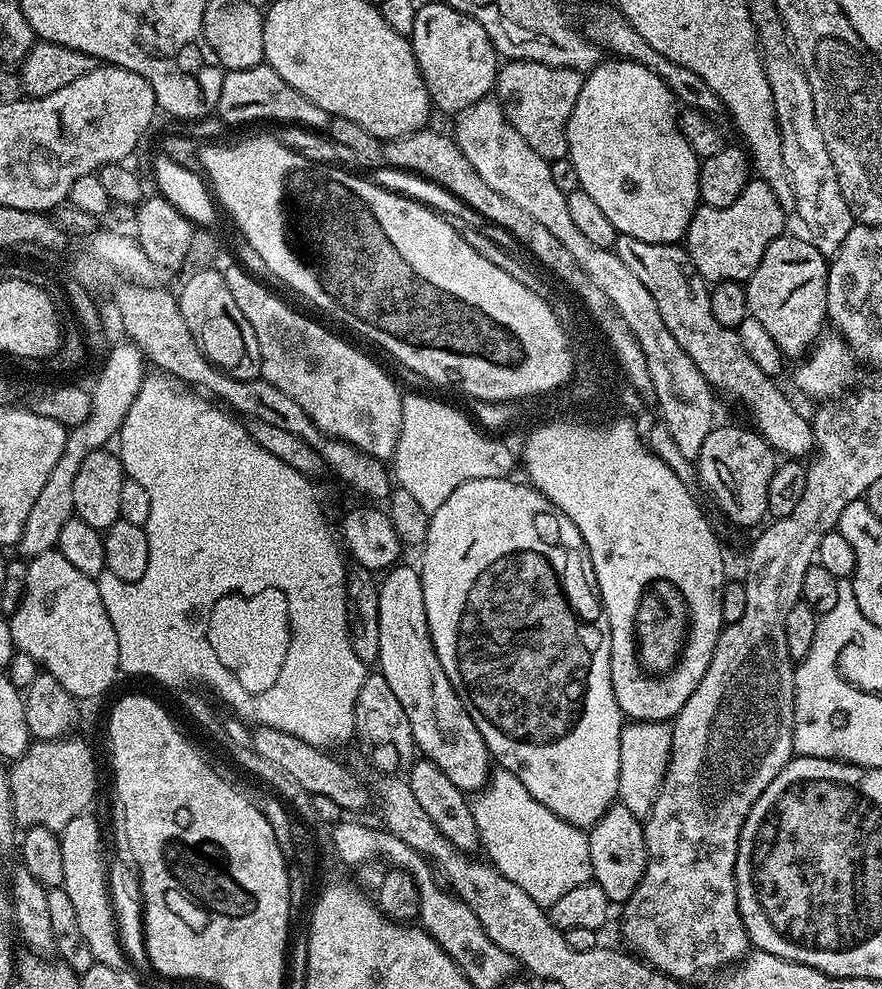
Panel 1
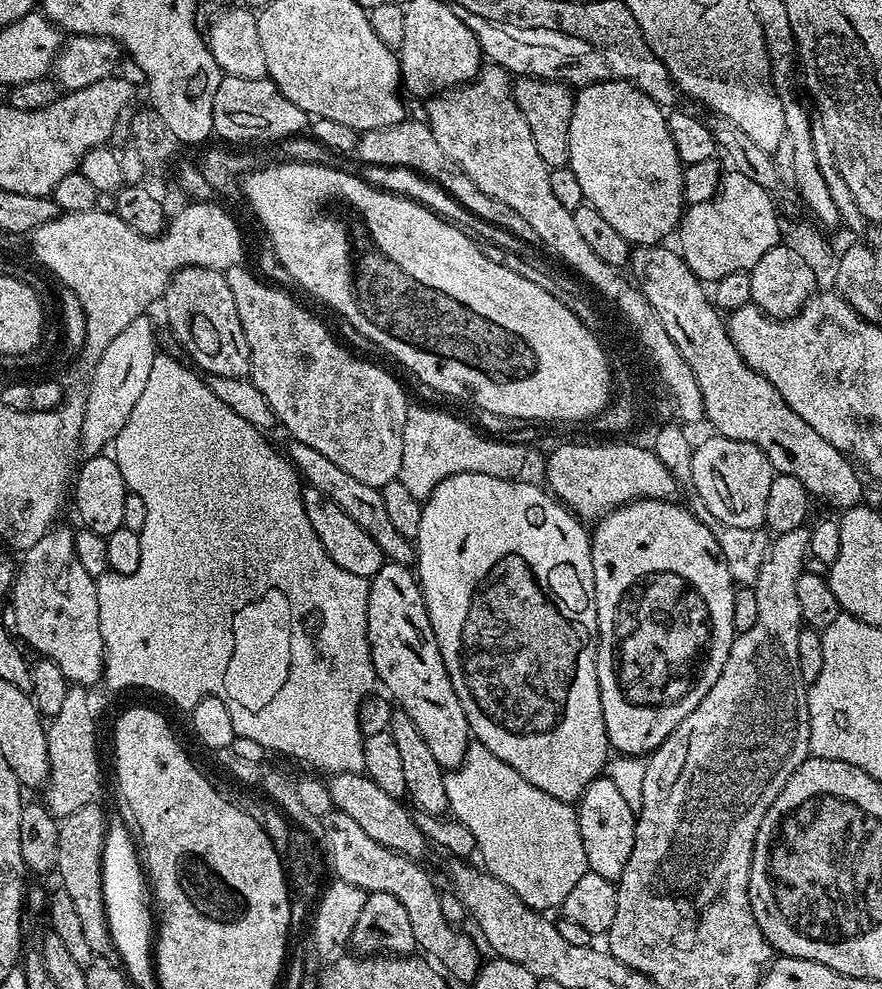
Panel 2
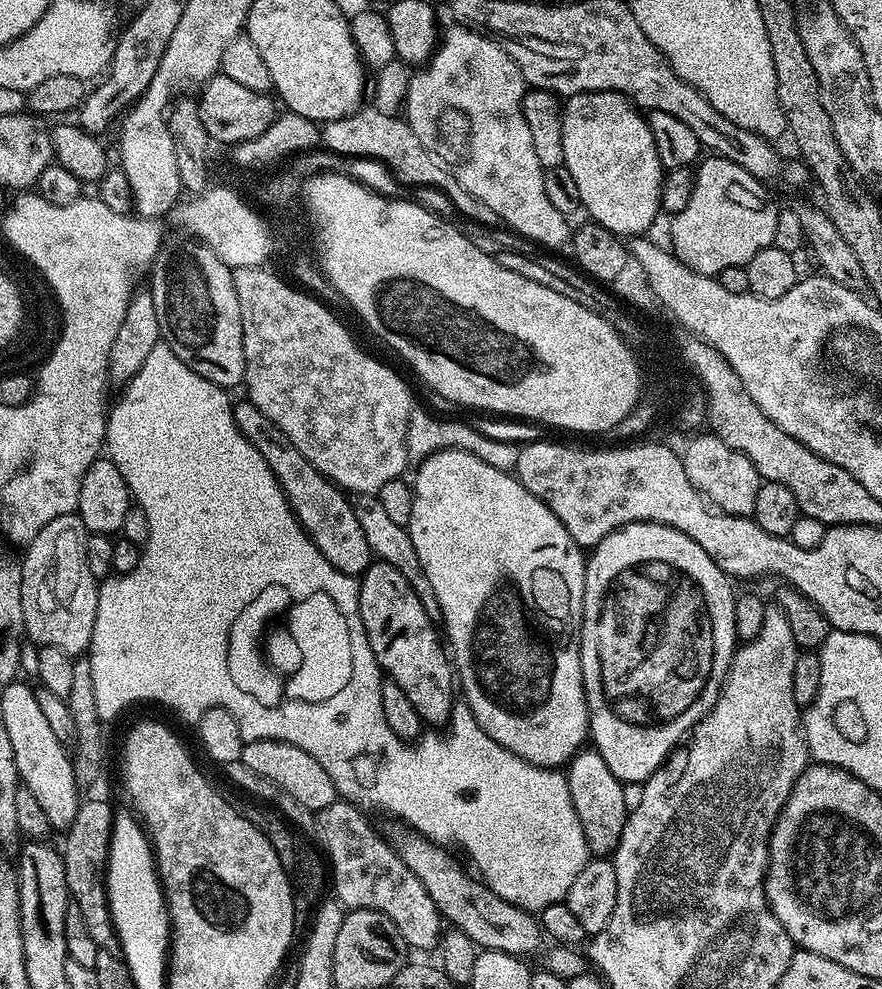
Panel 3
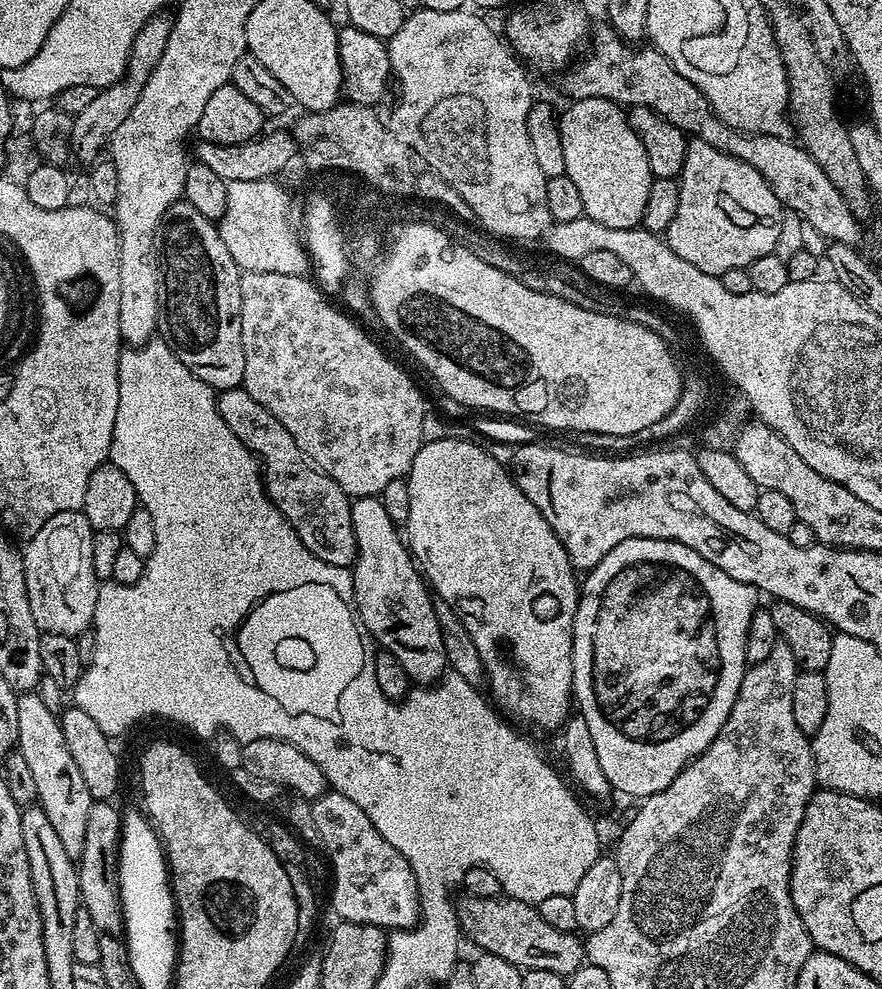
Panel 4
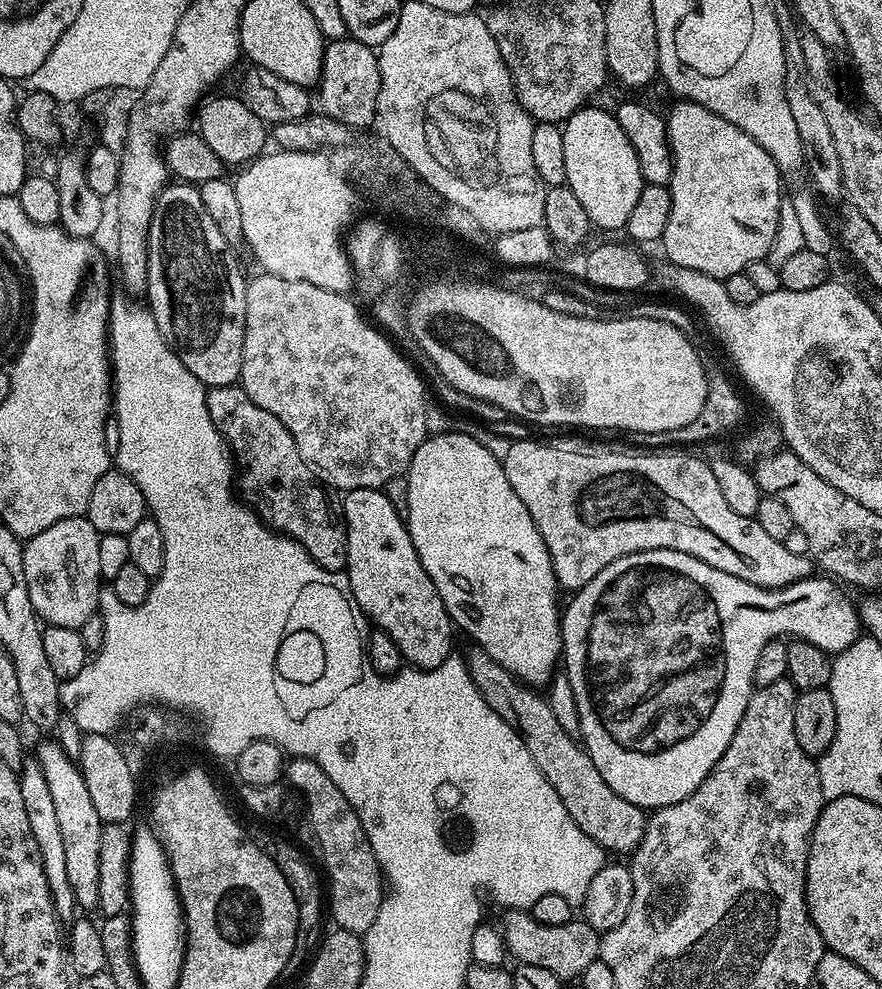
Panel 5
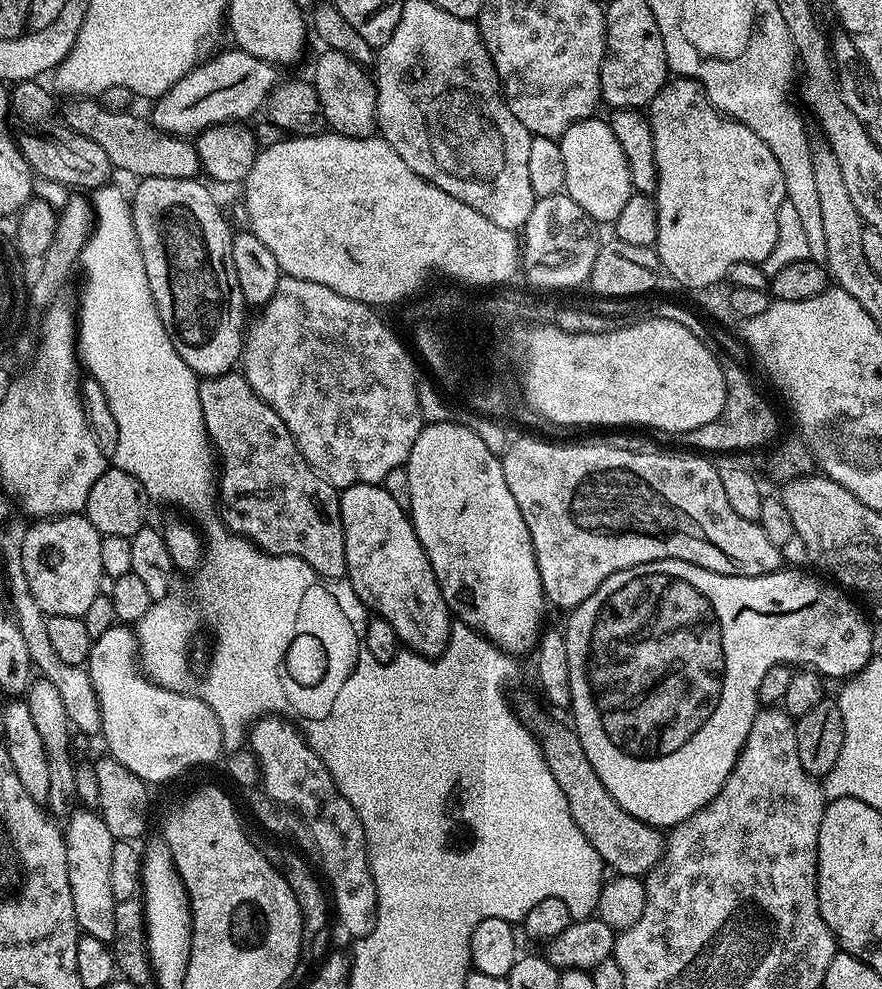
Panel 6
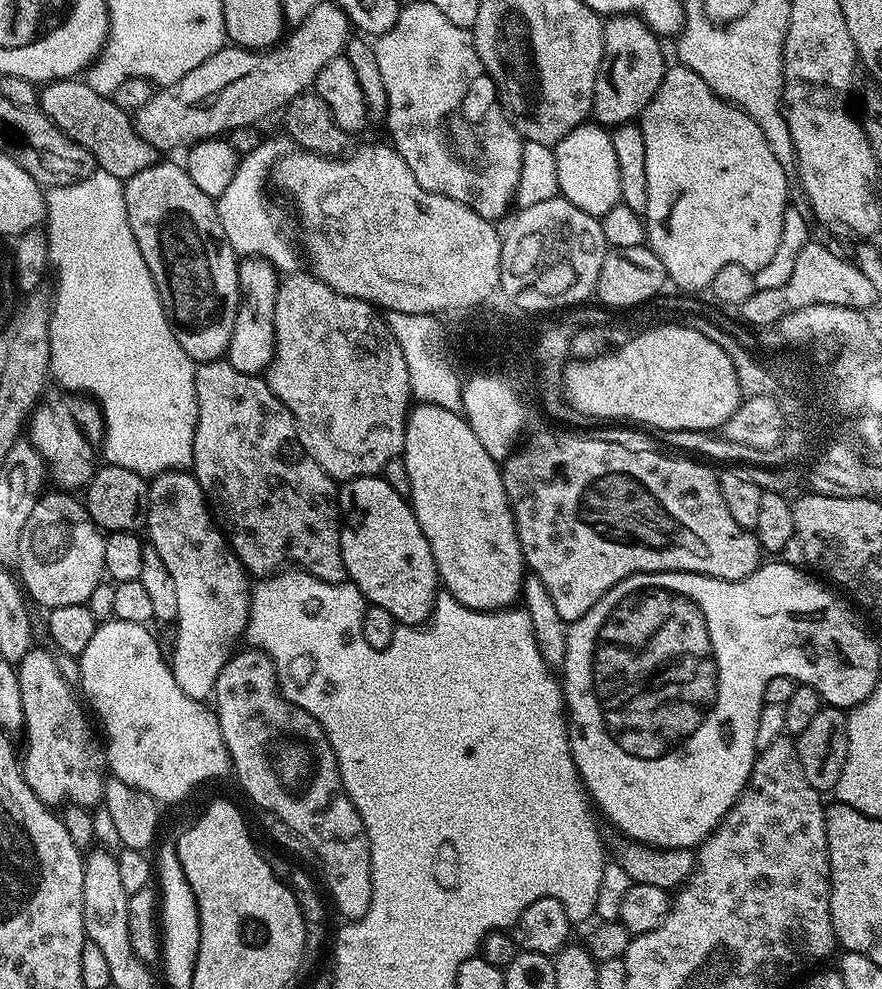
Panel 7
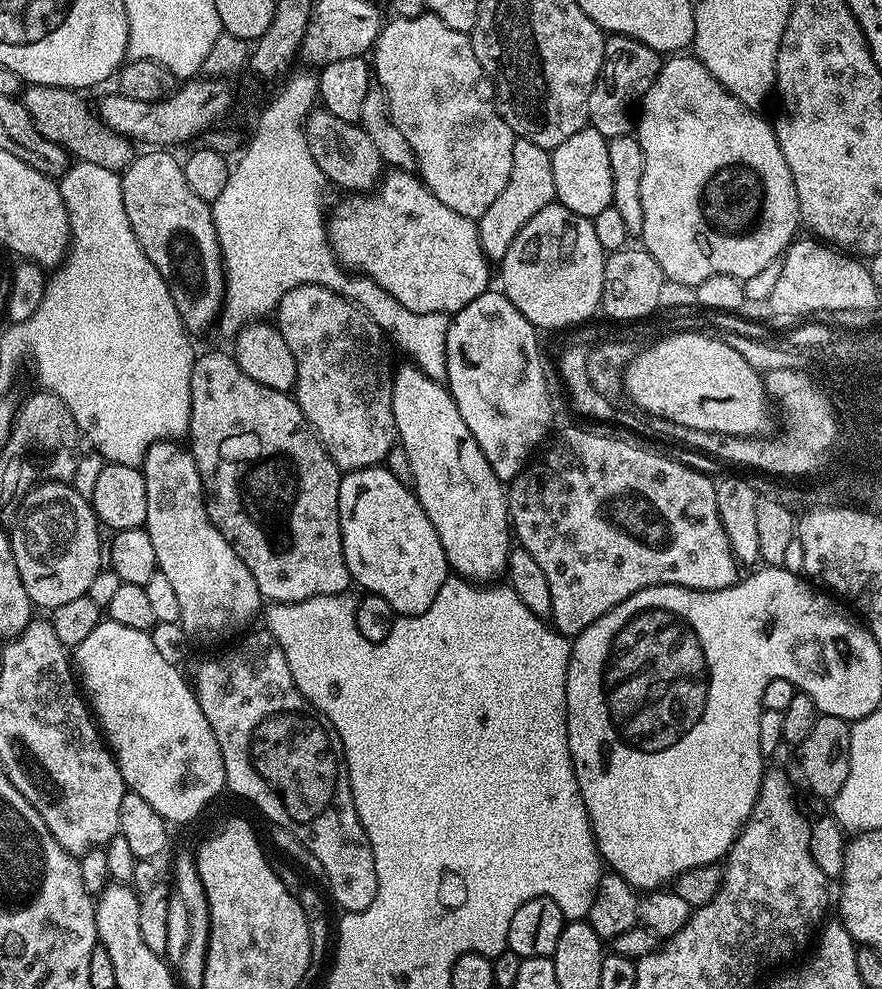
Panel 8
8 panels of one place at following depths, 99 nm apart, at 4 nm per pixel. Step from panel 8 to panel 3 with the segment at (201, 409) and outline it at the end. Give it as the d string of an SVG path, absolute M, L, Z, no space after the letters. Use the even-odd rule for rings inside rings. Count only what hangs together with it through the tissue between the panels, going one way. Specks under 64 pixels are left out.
M246 398L241 400L241 404L236 402L232 405L234 420L244 432L244 437L262 453L274 470L282 490L288 495L292 513L296 515L296 521L304 529L304 533L314 542L314 546L318 546L330 566L342 570L342 574L347 576L363 577L365 570L374 563L374 555L370 543L366 542L362 526L359 525L353 501L298 451L285 438L282 430L274 427L270 418L266 418L266 414L258 410L258 406L254 406Z

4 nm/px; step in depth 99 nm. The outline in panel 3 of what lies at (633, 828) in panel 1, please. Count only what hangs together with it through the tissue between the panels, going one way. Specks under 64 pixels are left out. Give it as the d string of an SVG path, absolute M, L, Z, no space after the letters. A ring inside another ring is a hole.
M595 750L577 752L567 765L566 779L570 798L574 802L576 813L582 822L582 830L586 834L589 853L596 858L604 858L615 853L620 845L620 839L624 836L624 827L630 811L624 801L624 784L608 769L608 763L604 761L602 754Z

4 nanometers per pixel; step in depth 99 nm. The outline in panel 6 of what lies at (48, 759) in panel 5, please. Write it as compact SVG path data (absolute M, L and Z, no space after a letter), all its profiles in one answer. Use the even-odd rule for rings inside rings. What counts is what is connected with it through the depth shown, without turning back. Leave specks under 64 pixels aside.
M77 807L67 817L66 823L62 831L70 878L70 898L74 898L74 918L83 935L110 942L114 938L114 910L117 901L114 889L110 887L110 862L117 839L110 834L99 811L90 808Z

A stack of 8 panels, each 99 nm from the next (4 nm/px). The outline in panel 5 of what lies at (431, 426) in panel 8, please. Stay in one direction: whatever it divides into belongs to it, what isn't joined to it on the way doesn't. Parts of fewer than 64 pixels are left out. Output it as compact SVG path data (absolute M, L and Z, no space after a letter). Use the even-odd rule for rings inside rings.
M437 432L429 435L427 440L418 446L414 458L410 462L406 473L408 478L408 515L406 523L408 533L414 542L414 550L418 550L418 558L430 574L438 594L442 594L442 602L446 606L449 618L453 625L460 628L472 639L471 643L475 647L486 650L498 666L506 666L510 674L514 674L523 684L529 685L537 690L543 689L552 683L553 676L557 675L556 663L560 660L560 608L556 605L556 592L558 585L554 566L550 562L550 554L546 550L546 542L542 542L542 534L538 534L538 526L534 526L534 518L530 518L530 510L522 506L522 498L514 494L514 486L510 486L510 481L506 478L506 470L502 461L494 458L482 442L478 442L473 436L467 436L461 432Z

